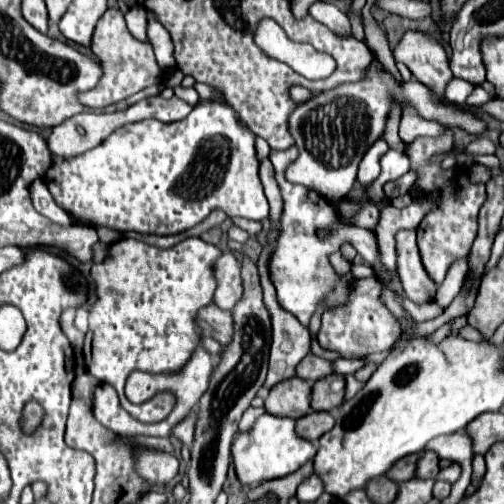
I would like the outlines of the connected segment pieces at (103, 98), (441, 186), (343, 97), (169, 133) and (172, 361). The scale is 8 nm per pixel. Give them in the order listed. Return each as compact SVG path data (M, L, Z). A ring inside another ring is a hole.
M107 17L99 19L97 29L93 33L93 55L97 57L103 75L95 89L79 95L79 101L85 107L93 107L93 109L107 107L121 99L131 97L133 93L149 85L159 85L163 81L163 69L157 65L153 47L149 43L131 43L131 39L113 39L113 21L107 21Z
M445 129L439 137L417 137L407 145L407 155L411 159L411 171L417 173L415 183L411 185L413 201L431 201L433 209L423 217L417 227L417 245L419 253L423 253L423 267L427 275L441 285L449 267L469 255L469 249L475 241L477 233L477 213L487 199L487 191L483 183L473 183L469 179L469 171L463 167L443 169L441 163L435 163L433 157L447 153L453 147L453 131Z
M371 61L361 81L343 83L333 89L321 91L293 109L287 125L295 147L299 149L299 155L287 167L285 179L315 189L329 201L341 201L347 191L351 191L363 153L367 153L367 149L385 133L385 123L391 113L393 101L401 111L405 105L409 105L423 119L437 121L445 127L459 127L471 135L483 135L487 131L487 123L475 113L475 109L461 109L461 105L435 97L417 79L399 83L379 61Z
M217 93L211 101L201 101L185 119L161 123L145 119L115 129L103 143L83 155L63 159L51 153L53 163L43 181L55 203L87 225L109 227L115 231L137 231L149 235L173 235L201 223L211 211L221 209L229 217L261 221L269 215L269 203L259 181L259 161L255 155L255 135L239 123L235 111Z
M187 237L169 249L159 249L137 239L119 239L111 243L109 255L91 267L97 301L89 307L89 331L85 335L87 373L97 381L113 385L121 405L143 423L165 419L175 405L175 396L162 392L141 405L133 405L123 395L125 379L135 369L165 373L181 369L187 363L187 357L191 357L201 339L195 325L197 309L213 301L217 285L213 263L219 253L219 247L199 237Z

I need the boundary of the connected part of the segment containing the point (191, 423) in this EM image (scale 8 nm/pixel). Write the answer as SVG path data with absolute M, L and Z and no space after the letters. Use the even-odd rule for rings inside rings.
M195 411L173 429L173 435L177 435L185 445L191 445L193 431L195 431Z

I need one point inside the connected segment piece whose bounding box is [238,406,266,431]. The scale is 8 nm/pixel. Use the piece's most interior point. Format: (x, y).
(251, 414)

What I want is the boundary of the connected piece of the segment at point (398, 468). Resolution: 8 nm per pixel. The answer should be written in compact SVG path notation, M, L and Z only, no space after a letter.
M407 455L407 457L395 461L395 465L393 465L385 475L387 475L391 481L395 481L395 483L409 481L409 479L413 479L417 459L419 459L419 455Z

